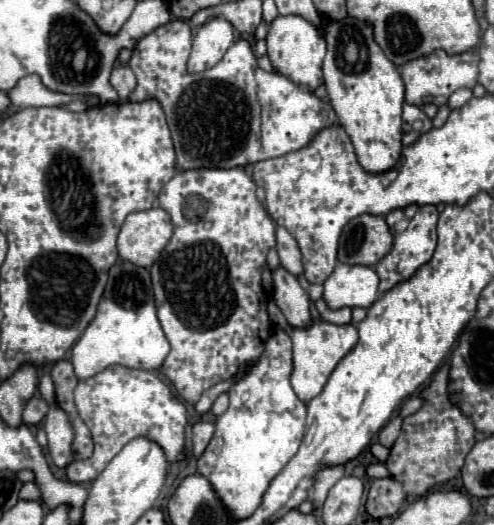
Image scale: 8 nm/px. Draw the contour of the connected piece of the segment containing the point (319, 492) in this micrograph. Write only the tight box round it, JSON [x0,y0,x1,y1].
[313,464,345,506]

